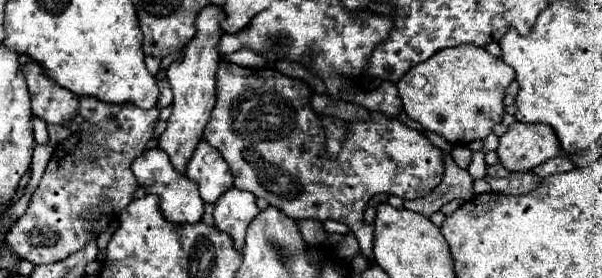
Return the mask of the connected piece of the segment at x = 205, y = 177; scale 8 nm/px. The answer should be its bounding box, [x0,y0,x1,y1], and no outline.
[187,141,233,203]

